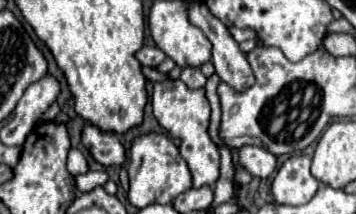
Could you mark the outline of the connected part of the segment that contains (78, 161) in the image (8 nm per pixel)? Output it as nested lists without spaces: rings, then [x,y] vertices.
[[[70,149],[70,153],[68,153],[68,171],[72,175],[78,175],[78,173],[86,173],[88,171],[88,163],[86,163],[84,155],[78,149]]]

